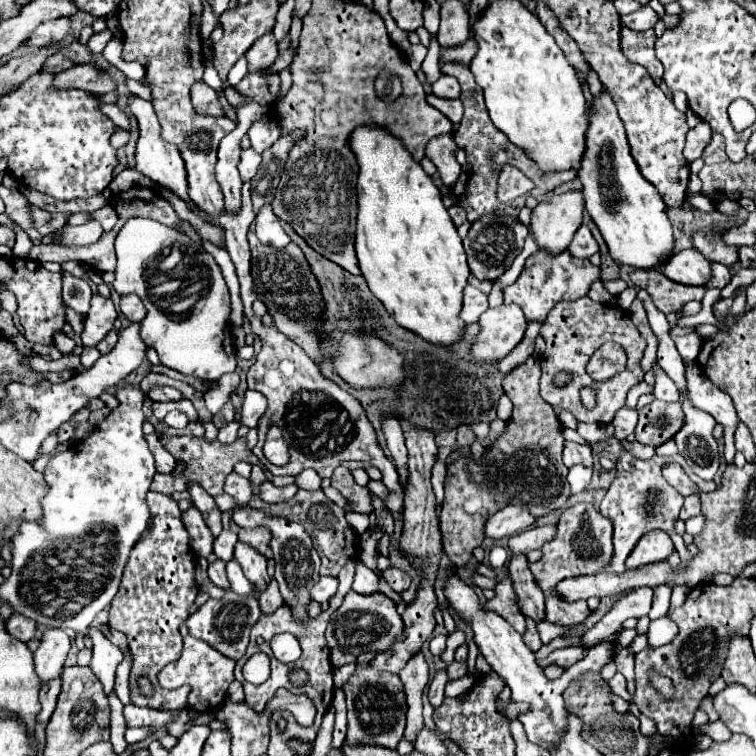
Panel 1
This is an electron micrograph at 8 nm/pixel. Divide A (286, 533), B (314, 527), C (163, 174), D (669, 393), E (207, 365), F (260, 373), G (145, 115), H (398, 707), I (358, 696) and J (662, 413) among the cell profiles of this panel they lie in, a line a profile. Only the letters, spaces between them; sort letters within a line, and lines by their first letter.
A
B
C G
D
E
F
H I
J

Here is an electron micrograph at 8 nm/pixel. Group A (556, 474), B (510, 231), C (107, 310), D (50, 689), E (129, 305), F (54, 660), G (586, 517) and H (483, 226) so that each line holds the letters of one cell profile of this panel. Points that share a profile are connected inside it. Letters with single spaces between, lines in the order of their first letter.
A
B H
C
D
E
F
G

